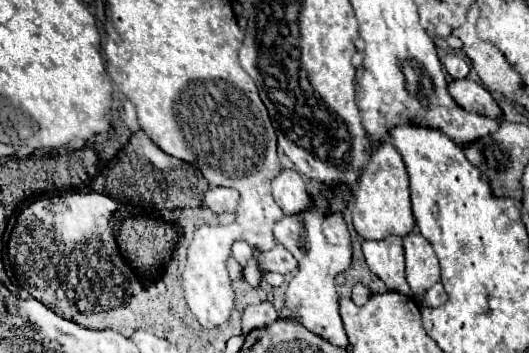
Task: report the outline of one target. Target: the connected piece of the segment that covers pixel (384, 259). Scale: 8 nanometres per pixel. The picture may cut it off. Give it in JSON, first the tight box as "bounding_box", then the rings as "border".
{"bounding_box":[362,235,412,297],"border":[[[388,235],[382,241],[362,241],[362,251],[370,271],[378,275],[390,291],[412,297],[412,291],[404,275],[402,237]]]}

